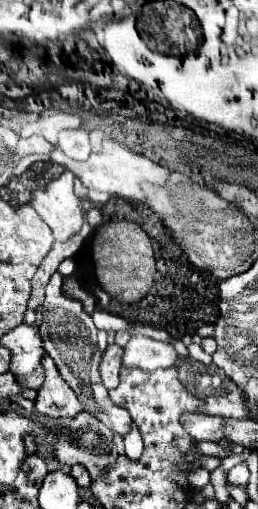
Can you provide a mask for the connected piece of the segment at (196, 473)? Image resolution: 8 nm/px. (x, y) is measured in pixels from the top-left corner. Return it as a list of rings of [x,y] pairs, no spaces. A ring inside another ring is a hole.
[[[203,468],[192,470],[189,475],[191,487],[203,488],[210,482],[210,472]]]

